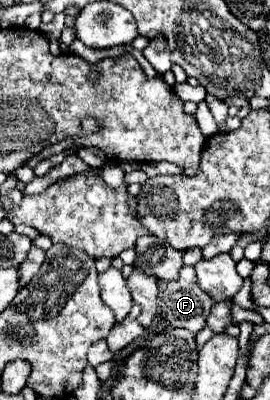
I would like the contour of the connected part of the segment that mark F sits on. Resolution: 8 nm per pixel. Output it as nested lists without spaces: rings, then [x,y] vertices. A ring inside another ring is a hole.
[[[184,265],[180,269],[180,279],[170,281],[160,295],[160,307],[166,321],[172,327],[184,327],[198,333],[206,327],[214,301],[198,287],[194,267]]]

